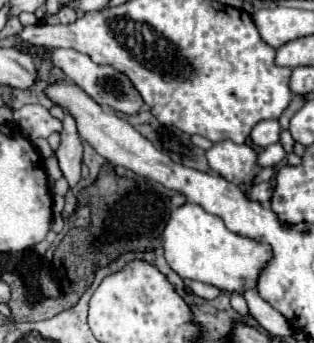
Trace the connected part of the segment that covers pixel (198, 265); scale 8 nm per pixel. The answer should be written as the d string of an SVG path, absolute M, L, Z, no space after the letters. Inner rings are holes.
M185 203L171 213L163 231L163 249L169 267L183 279L201 281L229 293L243 293L257 287L257 277L261 269L265 269L265 261L273 257L269 245L249 241L249 237L229 231L221 217L207 213L195 203Z

